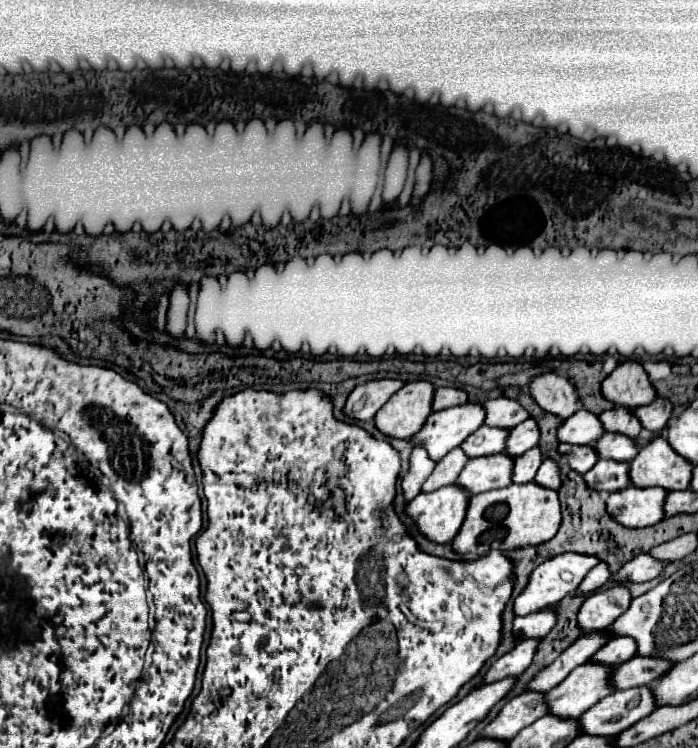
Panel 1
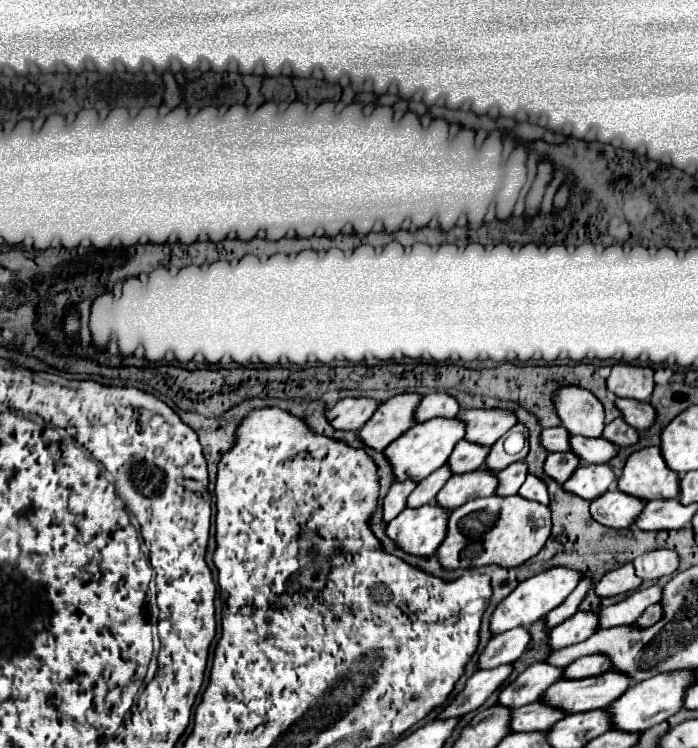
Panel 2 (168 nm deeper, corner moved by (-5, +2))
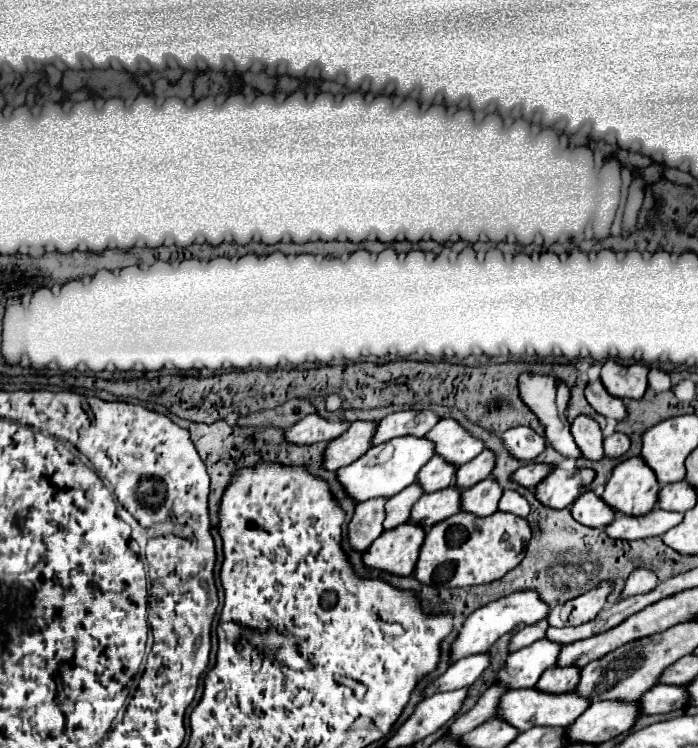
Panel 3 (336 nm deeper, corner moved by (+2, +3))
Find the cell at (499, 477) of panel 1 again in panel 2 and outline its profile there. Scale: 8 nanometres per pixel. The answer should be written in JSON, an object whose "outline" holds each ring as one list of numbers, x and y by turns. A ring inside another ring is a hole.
{"outline":[[477,469,475,473,465,473,463,477,451,477,437,493,437,505,447,511,457,509,471,499,491,497,495,493,495,485,497,477,487,469]]}

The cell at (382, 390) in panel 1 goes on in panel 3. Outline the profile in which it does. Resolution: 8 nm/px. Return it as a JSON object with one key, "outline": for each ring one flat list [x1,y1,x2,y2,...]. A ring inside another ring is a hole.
{"outline":[[318,412,302,418,294,426,286,430,286,440,294,444,314,444,320,440,330,442,336,436,342,436,352,422,348,420,328,420,322,418]]}

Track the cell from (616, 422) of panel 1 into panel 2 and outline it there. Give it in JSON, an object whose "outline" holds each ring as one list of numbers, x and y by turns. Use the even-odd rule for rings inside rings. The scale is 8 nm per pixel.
{"outline":[[621,417,619,419,615,419,613,423,609,423,607,427,605,427,605,431,603,431,603,437,607,439,607,441,611,441,613,445,617,445,617,447,629,447,629,445,635,445,637,443,637,431,631,427,631,425,627,425]]}

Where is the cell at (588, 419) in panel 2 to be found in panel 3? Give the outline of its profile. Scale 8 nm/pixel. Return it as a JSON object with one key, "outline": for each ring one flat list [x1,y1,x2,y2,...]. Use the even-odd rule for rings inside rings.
{"outline":[[584,414,576,416,572,420,570,432,574,436,574,442,582,450,584,458,600,460,604,456,604,450,602,450,602,432,600,432,600,426,598,426,598,422,594,418,584,416]]}

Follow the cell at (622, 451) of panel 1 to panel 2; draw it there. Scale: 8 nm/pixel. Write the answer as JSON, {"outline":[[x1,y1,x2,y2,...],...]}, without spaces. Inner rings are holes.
{"outline":[[573,435,569,437,569,445,571,445,571,453,575,453,581,461,587,463,607,463,617,455,617,447,605,439,587,439]]}

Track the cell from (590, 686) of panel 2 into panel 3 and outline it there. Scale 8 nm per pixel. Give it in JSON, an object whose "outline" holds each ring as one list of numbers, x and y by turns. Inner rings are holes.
{"outline":[[518,688,518,690,510,690,502,696,498,718,520,728,520,732,524,732,532,726,566,728,568,724,572,724,572,720,576,720,576,716,580,716,580,712,584,712,584,708,588,708,588,700,584,700,584,696,576,696,576,690,552,694,552,692,540,692,538,688]]}

